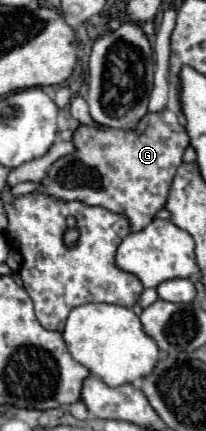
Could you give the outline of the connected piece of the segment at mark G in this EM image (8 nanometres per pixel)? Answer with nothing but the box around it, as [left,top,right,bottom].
[40,108,190,232]

